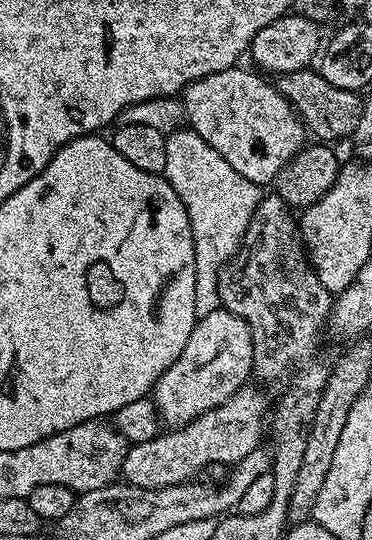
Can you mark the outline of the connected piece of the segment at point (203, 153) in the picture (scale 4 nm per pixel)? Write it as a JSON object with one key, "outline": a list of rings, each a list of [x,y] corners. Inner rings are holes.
{"outline":[[[190,130],[187,137],[189,147],[171,145],[167,149],[167,165],[163,174],[171,185],[171,189],[175,189],[183,209],[187,209],[187,217],[191,221],[191,237],[195,245],[195,313],[198,319],[202,319],[207,317],[207,313],[221,307],[217,274],[225,268],[225,264],[241,248],[241,242],[247,233],[247,225],[251,225],[251,217],[257,206],[261,204],[263,191],[258,184],[247,181],[247,177],[243,177],[243,173],[237,172],[228,161],[223,161],[223,156],[215,153],[215,149],[211,149],[211,145],[207,145],[207,141],[203,141],[203,137],[199,137],[199,133]]]}

